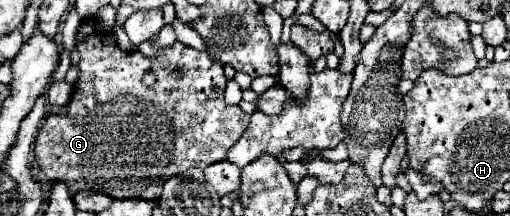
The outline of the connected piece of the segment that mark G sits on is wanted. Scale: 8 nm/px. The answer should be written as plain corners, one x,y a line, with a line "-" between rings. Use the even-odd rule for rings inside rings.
90,16
84,18
76,32
76,48
80,52
78,82
70,104
62,114
48,116
36,136
34,156
50,182
64,182
70,192
94,190
110,198
144,198
156,200
168,178
188,168
206,168
212,162
226,158
226,152
250,124
250,116
240,106
228,106
224,102
226,76
224,66
214,62
206,50
194,50
180,42
160,50
148,58
138,50
122,52
112,38
112,30
104,30
104,24
-
146,70
156,74
154,86
144,86
142,78

